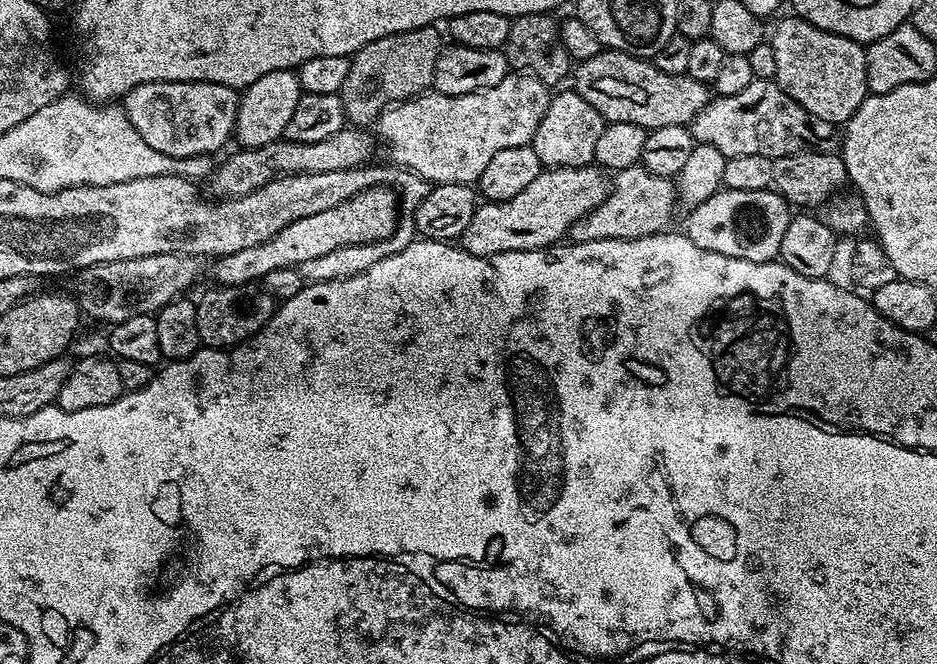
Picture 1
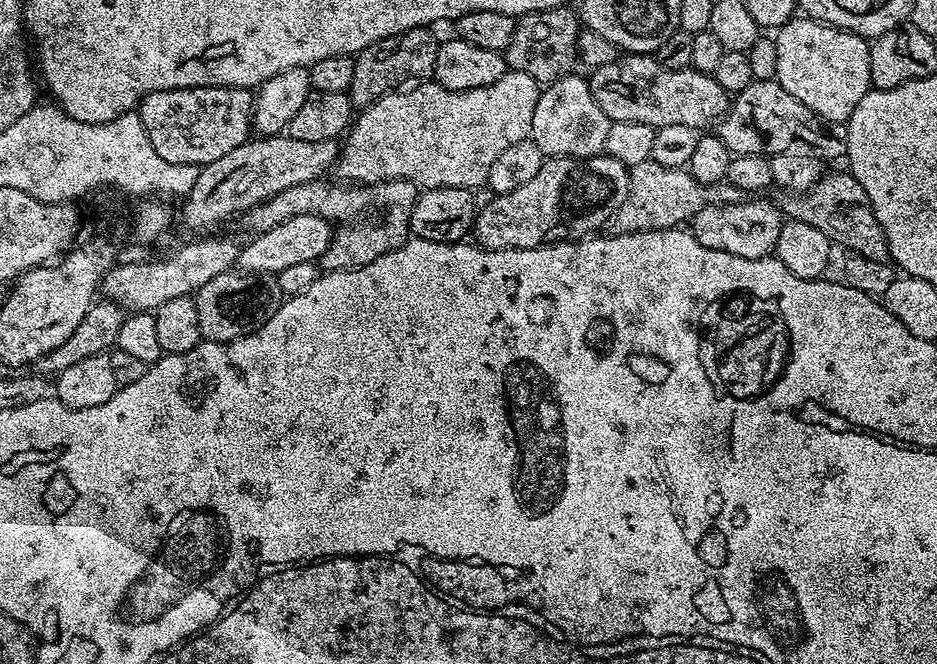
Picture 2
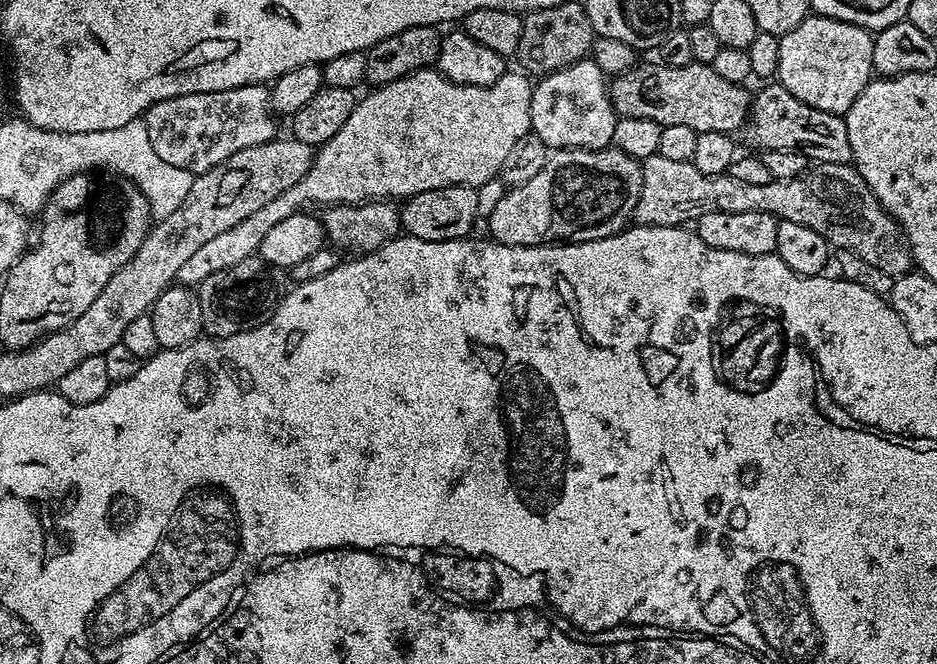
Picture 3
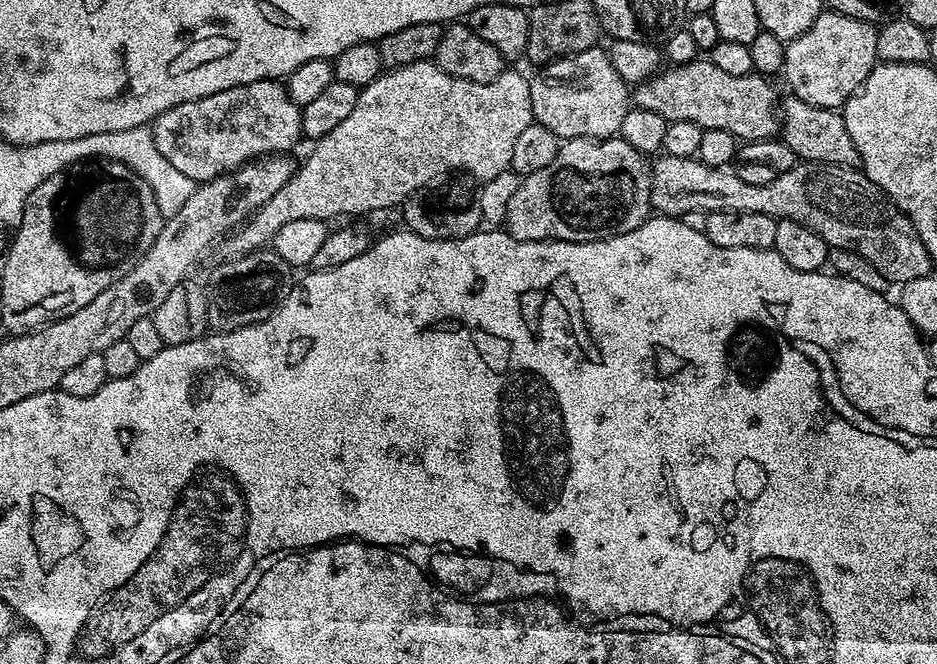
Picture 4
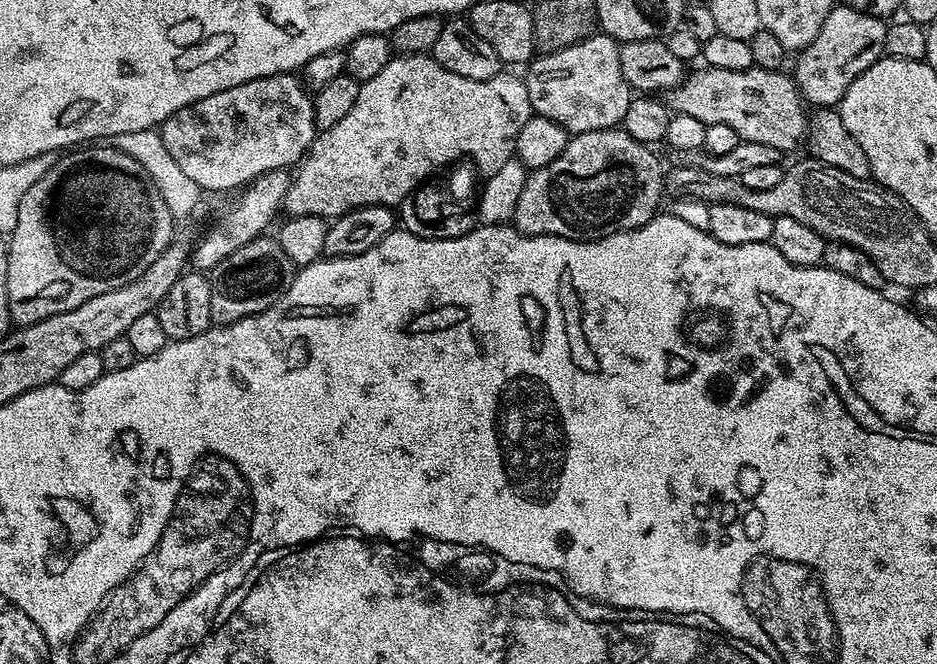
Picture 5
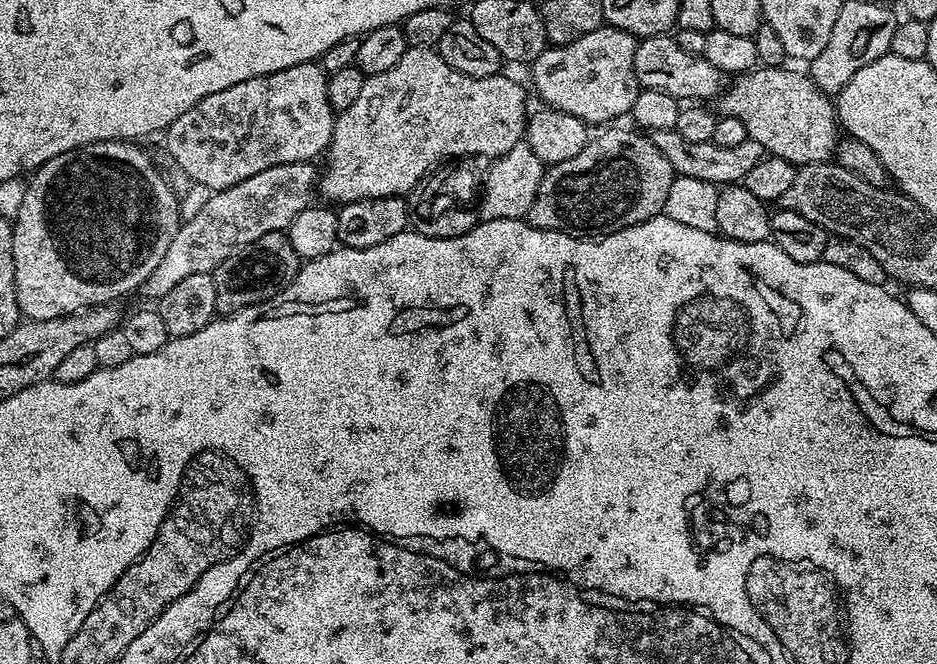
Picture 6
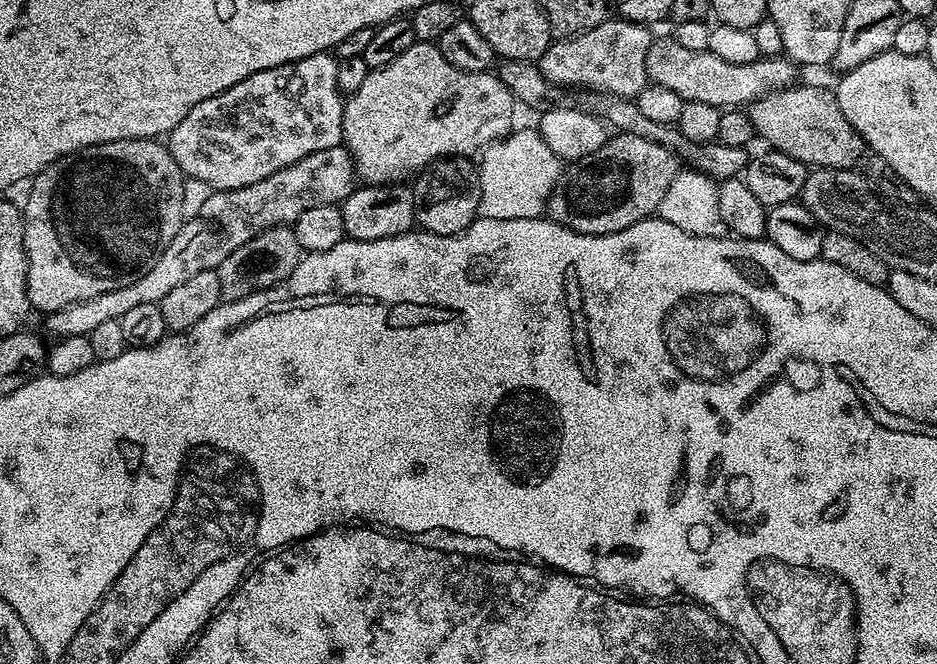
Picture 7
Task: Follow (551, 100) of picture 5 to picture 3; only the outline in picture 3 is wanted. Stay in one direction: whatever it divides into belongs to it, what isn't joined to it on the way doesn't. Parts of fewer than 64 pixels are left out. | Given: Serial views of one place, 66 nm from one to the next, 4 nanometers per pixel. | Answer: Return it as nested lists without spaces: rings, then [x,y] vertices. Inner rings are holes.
[[[585,58],[535,81],[530,98],[531,135],[542,138],[549,150],[607,148],[614,138],[618,119],[608,97],[609,81],[591,58]]]

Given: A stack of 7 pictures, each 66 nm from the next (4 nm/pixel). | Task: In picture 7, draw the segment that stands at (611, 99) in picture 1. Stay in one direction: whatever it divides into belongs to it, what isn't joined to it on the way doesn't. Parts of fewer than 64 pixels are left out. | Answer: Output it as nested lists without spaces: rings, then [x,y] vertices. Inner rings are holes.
[[[800,82],[795,86],[778,89],[756,100],[747,109],[747,114],[756,128],[757,137],[768,143],[765,145],[782,154],[790,154],[790,158],[798,158],[798,162],[813,169],[852,170],[865,159],[865,142],[854,126],[846,122],[846,114],[842,114],[842,106],[838,106],[838,98],[831,87],[815,88],[812,84]]]

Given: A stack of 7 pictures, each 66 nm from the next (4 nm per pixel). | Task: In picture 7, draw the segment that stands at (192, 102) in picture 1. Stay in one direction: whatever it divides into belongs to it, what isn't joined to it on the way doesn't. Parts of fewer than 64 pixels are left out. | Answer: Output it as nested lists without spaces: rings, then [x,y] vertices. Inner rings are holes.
[[[331,51],[315,52],[289,64],[258,70],[258,74],[242,78],[242,82],[230,86],[222,94],[198,102],[198,106],[194,106],[190,114],[178,122],[176,129],[168,133],[166,143],[174,162],[178,162],[187,179],[206,182],[213,190],[234,190],[262,182],[262,178],[270,178],[270,174],[286,166],[294,166],[294,162],[310,154],[318,154],[318,150],[341,144],[344,139],[345,103],[338,86],[335,55]]]

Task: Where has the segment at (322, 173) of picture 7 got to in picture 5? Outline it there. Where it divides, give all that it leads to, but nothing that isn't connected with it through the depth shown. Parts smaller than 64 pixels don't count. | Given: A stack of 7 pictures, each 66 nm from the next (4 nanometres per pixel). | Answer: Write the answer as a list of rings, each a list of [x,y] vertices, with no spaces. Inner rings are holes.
[[[287,171],[267,172],[251,184],[239,189],[238,194],[231,197],[232,205],[224,208],[208,224],[208,229],[200,236],[196,248],[191,249],[190,264],[196,270],[210,270],[222,262],[222,258],[230,258],[234,250],[242,250],[246,242],[254,242],[254,238],[265,235],[272,223],[277,223],[276,215],[281,215],[286,198],[286,190],[290,183]]]

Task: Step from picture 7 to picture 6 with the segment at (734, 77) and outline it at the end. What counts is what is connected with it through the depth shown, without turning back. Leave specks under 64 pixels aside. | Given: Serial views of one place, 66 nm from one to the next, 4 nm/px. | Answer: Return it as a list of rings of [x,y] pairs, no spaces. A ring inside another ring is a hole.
[[[675,35],[645,36],[634,50],[634,74],[641,88],[662,90],[681,102],[708,102],[721,91],[722,74],[703,56],[689,54],[678,46]]]

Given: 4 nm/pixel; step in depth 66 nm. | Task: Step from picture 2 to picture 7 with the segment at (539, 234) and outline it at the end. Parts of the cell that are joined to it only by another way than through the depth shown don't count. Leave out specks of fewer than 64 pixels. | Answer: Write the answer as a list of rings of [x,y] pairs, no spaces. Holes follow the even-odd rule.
[[[625,132],[609,135],[602,150],[594,150],[594,154],[569,163],[563,169],[560,181],[548,199],[547,215],[557,224],[591,236],[626,230],[626,226],[639,225],[642,221],[657,215],[660,203],[681,168],[678,157],[666,150],[666,146],[658,146],[658,142],[649,142],[647,138],[638,138],[638,134]]]

